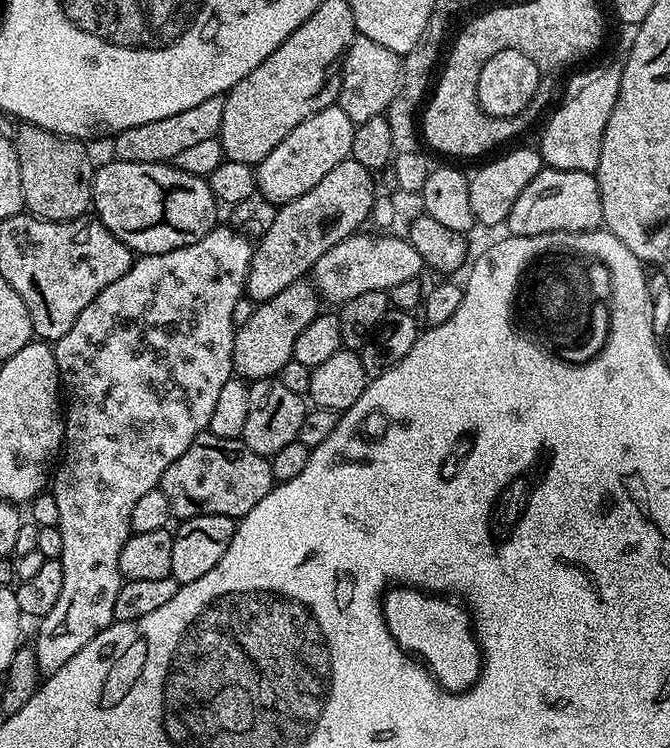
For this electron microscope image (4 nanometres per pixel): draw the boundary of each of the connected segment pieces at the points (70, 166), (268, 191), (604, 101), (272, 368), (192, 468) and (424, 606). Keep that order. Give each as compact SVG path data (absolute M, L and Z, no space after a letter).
M21 123L15 129L14 143L18 154L18 174L22 174L22 198L25 209L39 220L76 220L92 208L92 173L94 163L88 157L89 145L72 136L47 132L33 124Z
M338 106L318 110L318 114L306 118L302 126L294 126L294 130L290 130L290 134L266 154L264 161L255 165L259 195L264 195L272 206L279 206L306 194L306 190L318 186L338 162L351 157L355 133L356 125L346 118L346 110Z
M616 66L592 68L574 77L568 84L569 100L552 117L548 116L543 121L544 133L538 143L541 161L549 168L595 173L602 150L602 138L606 134L606 122L610 122L614 102L618 102L619 89L620 68Z
M303 279L286 286L286 290L282 290L282 294L274 294L274 298L259 301L253 308L256 309L245 320L239 321L232 355L233 373L245 382L279 377L282 366L293 360L294 342L298 342L298 334L302 334L302 330L306 330L306 326L310 326L310 322L314 322L314 318L321 315L322 301L315 287L307 279Z
M205 430L162 474L159 488L170 498L173 517L189 520L202 514L222 514L242 518L272 491L272 465L269 457L254 454L239 439L227 440Z
M394 586L383 598L384 621L391 636L409 655L422 661L449 692L463 692L476 683L483 656L476 640L471 615L457 601L407 586Z

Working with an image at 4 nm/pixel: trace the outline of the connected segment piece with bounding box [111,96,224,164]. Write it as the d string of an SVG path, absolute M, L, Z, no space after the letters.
M224 96L206 98L206 102L198 102L198 106L190 106L190 110L170 114L170 118L158 118L158 122L142 122L142 126L130 126L111 137L111 155L122 162L162 164L175 161L176 156L182 154L182 150L190 150L190 146L198 146L198 142L219 137L223 105Z

